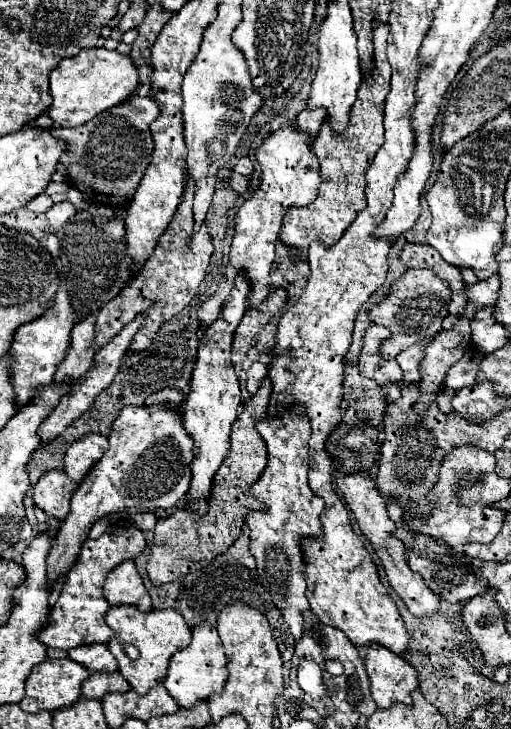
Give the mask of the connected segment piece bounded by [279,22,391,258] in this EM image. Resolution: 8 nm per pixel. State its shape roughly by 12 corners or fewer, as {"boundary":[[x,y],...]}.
{"boundary":[[387,22],[345,132],[325,120],[311,150],[321,186],[289,208],[279,238],[307,256],[331,246],[365,206],[365,170],[383,146]]}

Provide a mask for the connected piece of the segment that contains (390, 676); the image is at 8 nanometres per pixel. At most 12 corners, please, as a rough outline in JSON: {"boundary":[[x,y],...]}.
{"boundary":[[385,646],[365,658],[377,708],[411,704],[415,668]]}

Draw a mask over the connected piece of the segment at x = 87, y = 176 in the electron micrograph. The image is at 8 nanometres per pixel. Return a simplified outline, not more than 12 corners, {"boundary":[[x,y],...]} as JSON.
{"boundary":[[133,94],[77,128],[61,164],[87,202],[125,208],[159,116]]}

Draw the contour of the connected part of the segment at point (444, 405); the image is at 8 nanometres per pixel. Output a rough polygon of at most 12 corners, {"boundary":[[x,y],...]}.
{"boundary":[[441,388],[437,404],[443,413],[452,411],[455,391]]}

